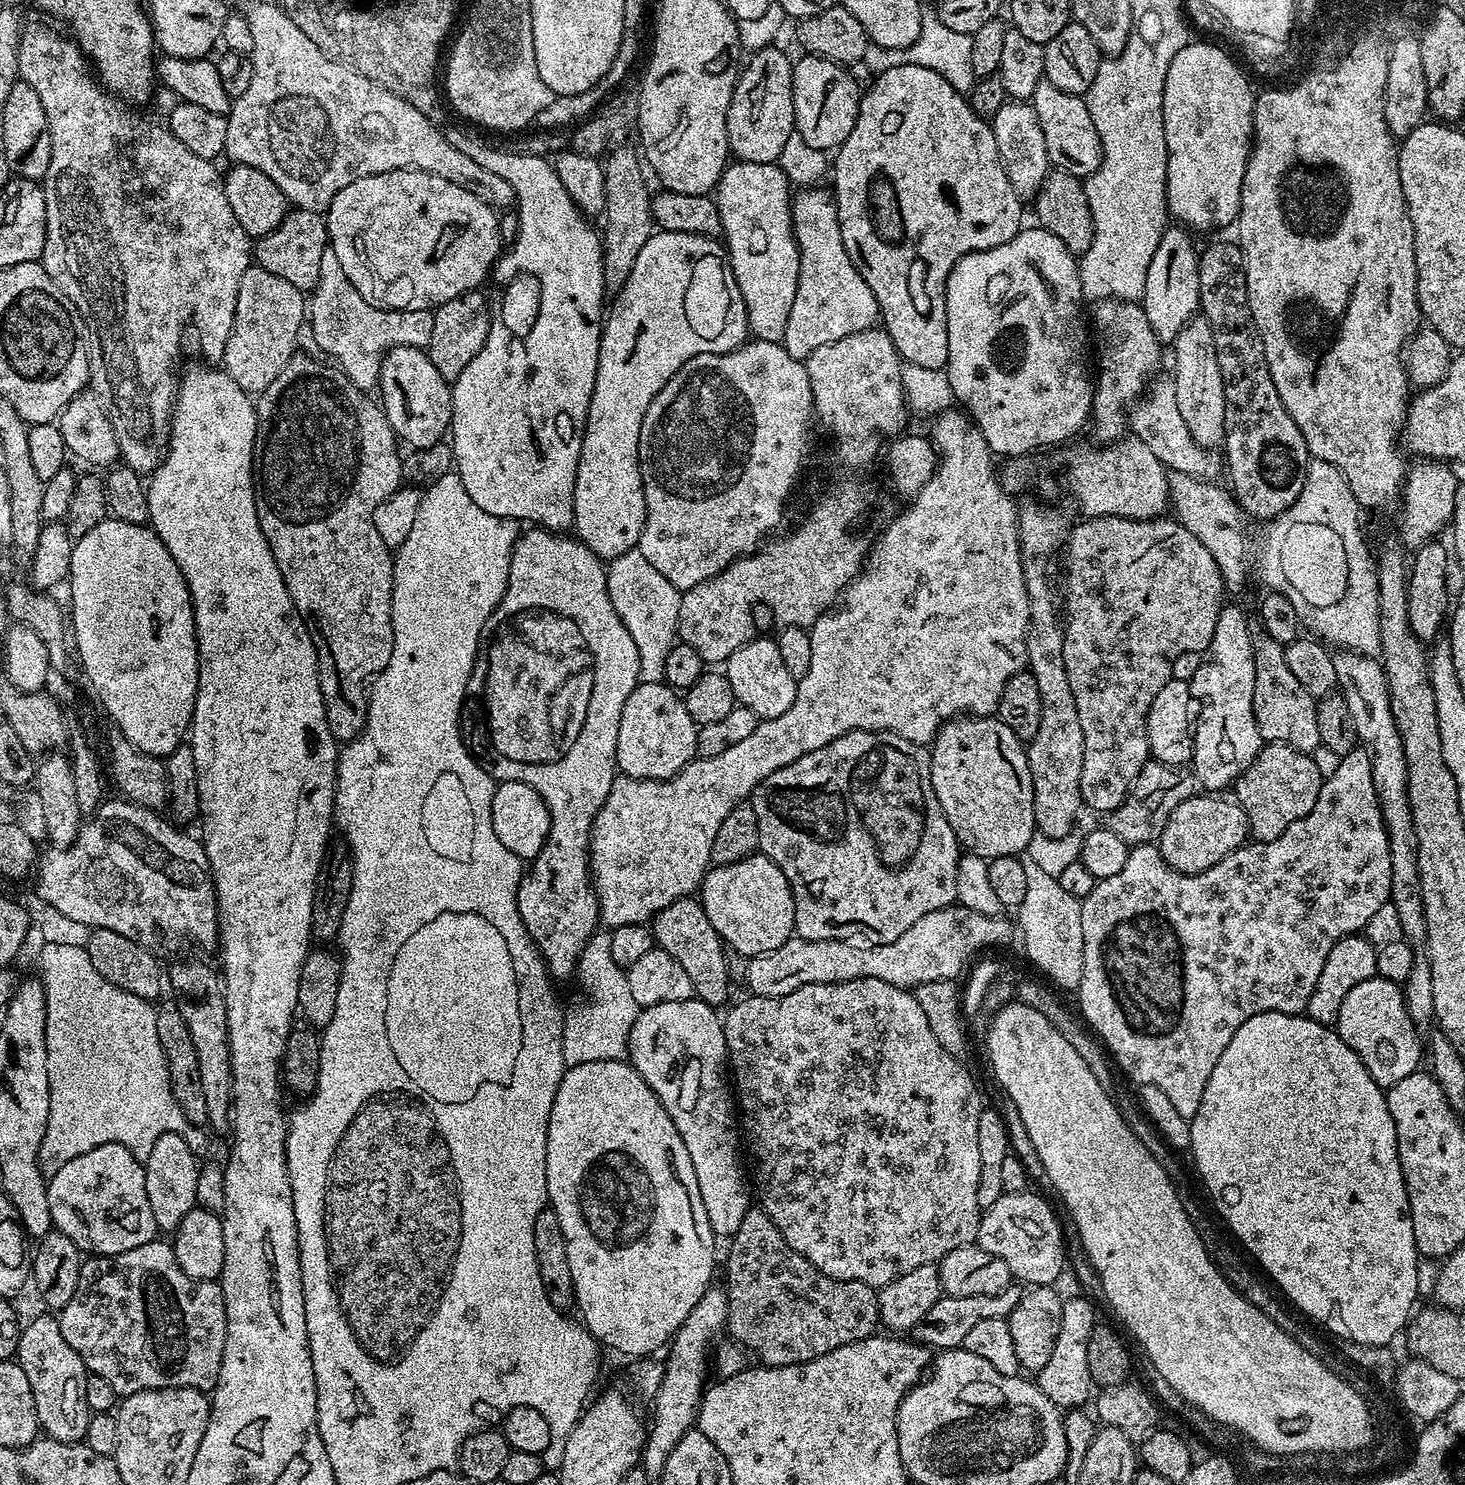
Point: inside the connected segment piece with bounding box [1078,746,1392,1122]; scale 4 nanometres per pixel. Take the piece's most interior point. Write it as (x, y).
(1173, 963)

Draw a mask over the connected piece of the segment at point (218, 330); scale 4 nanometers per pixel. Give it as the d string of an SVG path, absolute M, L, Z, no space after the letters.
M25 27L20 33L20 41L18 42L19 79L24 80L26 86L31 86L38 94L38 98L42 102L42 110L46 110L46 122L48 123L48 132L50 134L50 166L48 167L48 173L45 174L42 181L44 197L46 198L46 246L44 247L42 263L46 274L50 274L50 278L54 278L54 282L64 291L66 298L70 298L70 302L80 312L80 317L84 320L84 326L88 334L88 375L90 377L90 388L91 391L100 397L101 404L104 405L104 408L108 411L108 416L112 420L114 434L118 438L118 446L120 447L123 463L141 474L151 474L155 472L168 452L168 431L172 429L172 405L176 403L176 390L178 387L176 363L179 362L180 355L184 352L184 339L191 332L196 332L196 348L208 359L205 361L223 361L226 342L230 338L230 330L234 326L234 310L238 302L238 282L242 282L242 274L246 274L246 270L253 263L254 244L250 237L244 233L242 226L238 226L238 218L234 218L234 210L230 210L230 202L226 202L226 190L224 189L221 169L216 169L217 165L213 161L207 160L206 158L198 158L198 154L193 154L192 151L186 150L186 146L182 146L182 142L178 142L178 138L174 138L167 127L160 125L159 128L158 125L150 124L148 121L135 116L134 113L128 112L129 105L115 95L109 94L104 85L94 75L88 57L78 47L75 39L69 38L67 35L65 36L48 36L48 32L44 28L40 28L35 32L34 29Z

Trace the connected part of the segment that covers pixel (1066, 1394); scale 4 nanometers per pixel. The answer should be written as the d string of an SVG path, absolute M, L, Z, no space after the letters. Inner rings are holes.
M1080 1296L1064 1300L1058 1342L1054 1342L1054 1351L1050 1353L1046 1366L1042 1366L1042 1370L1034 1376L1034 1383L1042 1390L1042 1394L1046 1394L1046 1398L1050 1398L1050 1402L1054 1402L1061 1410L1083 1409L1084 1403L1088 1399L1089 1403L1094 1396L1094 1385L1090 1378L1090 1334L1098 1323L1098 1317L1092 1309L1093 1301Z

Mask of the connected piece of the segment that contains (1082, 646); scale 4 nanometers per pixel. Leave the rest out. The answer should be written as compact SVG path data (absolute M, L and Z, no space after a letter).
M1093 516L1091 518L1081 519L1081 521L1081 524L1073 523L1071 525L1066 541L1066 551L1063 553L1063 556L1065 556L1064 588L1062 584L1062 623L1064 626L1064 645L1062 646L1062 658L1066 658L1066 678L1070 678L1070 691L1074 694L1074 706L1078 706L1078 722L1082 722L1082 738L1084 739L1082 782L1080 783L1082 798L1084 799L1085 805L1087 805L1089 809L1092 807L1096 812L1107 814L1113 812L1113 810L1118 806L1122 806L1124 804L1124 800L1127 798L1129 790L1140 777L1140 772L1150 759L1150 753L1148 750L1148 735L1146 734L1146 718L1150 714L1150 706L1154 702L1154 698L1158 694L1158 690L1162 690L1162 686L1166 686L1166 682L1172 679L1172 663L1174 662L1174 658L1178 658L1178 654L1186 654L1187 652L1203 653L1204 649L1210 646L1210 638L1214 638L1214 625L1218 623L1218 614L1226 603L1226 597L1224 597L1224 584L1226 585L1226 578L1220 573L1218 562L1214 562L1214 557L1210 554L1210 550L1206 550L1206 546L1202 546L1202 542L1198 542L1198 538L1194 538L1194 534L1190 534L1190 530L1186 530L1186 526L1182 526L1180 521L1175 518L1128 520L1125 518L1125 516Z

